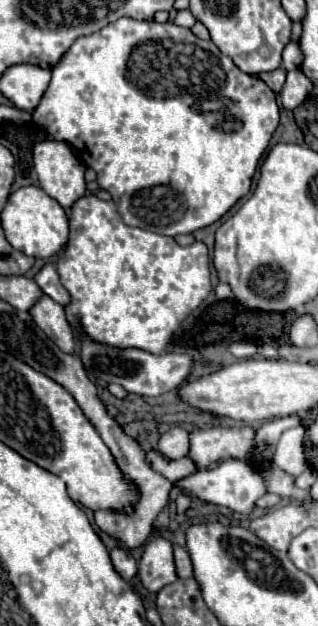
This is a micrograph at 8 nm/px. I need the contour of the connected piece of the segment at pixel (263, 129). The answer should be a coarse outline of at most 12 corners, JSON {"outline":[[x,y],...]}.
{"outline":[[121,17],[33,121],[129,227],[193,233],[251,189],[275,93]]}

